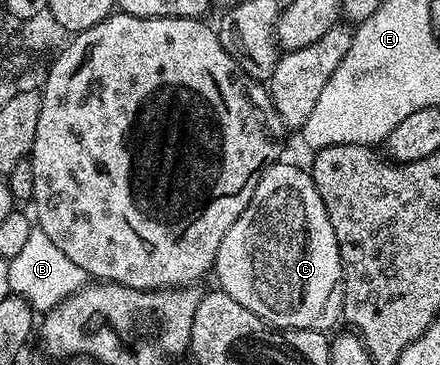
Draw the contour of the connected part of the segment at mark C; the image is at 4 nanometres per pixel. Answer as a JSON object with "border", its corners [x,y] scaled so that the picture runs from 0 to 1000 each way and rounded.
{"border":[[[645,447],[616,449],[600,468],[577,521],[577,542],[568,542],[568,553],[559,564],[559,575],[550,575],[541,608],[532,608],[532,619],[523,619],[514,652],[505,652],[505,674],[495,674],[491,699],[486,756],[500,764],[498,786],[507,800],[523,805],[523,816],[532,816],[532,827],[559,838],[559,849],[575,855],[602,888],[614,888],[620,899],[684,899],[686,904],[743,912],[745,899],[759,896],[768,882],[775,885],[782,849],[782,764],[777,762],[777,707],[768,685],[768,652],[759,652],[759,619],[750,619],[750,597],[741,586],[741,564],[732,564],[732,542],[723,542],[723,521],[709,496],[707,468],[691,463],[689,471],[673,449]]]}

